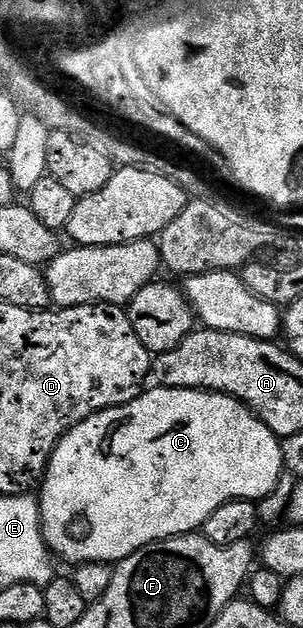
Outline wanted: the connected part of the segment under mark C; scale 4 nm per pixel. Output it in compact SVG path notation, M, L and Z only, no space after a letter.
M152 386L144 390L136 399L120 407L110 407L90 415L81 421L72 431L68 431L51 455L47 470L41 480L38 492L39 519L43 522L43 539L46 541L52 556L64 559L70 565L81 563L105 563L117 565L128 559L143 547L151 543L160 543L162 539L172 539L178 535L189 535L198 532L203 522L221 505L234 499L258 501L264 499L275 488L279 480L284 478L283 444L280 436L274 435L266 425L256 417L239 399L231 395L218 395L216 391L194 391L193 389L169 389Z

